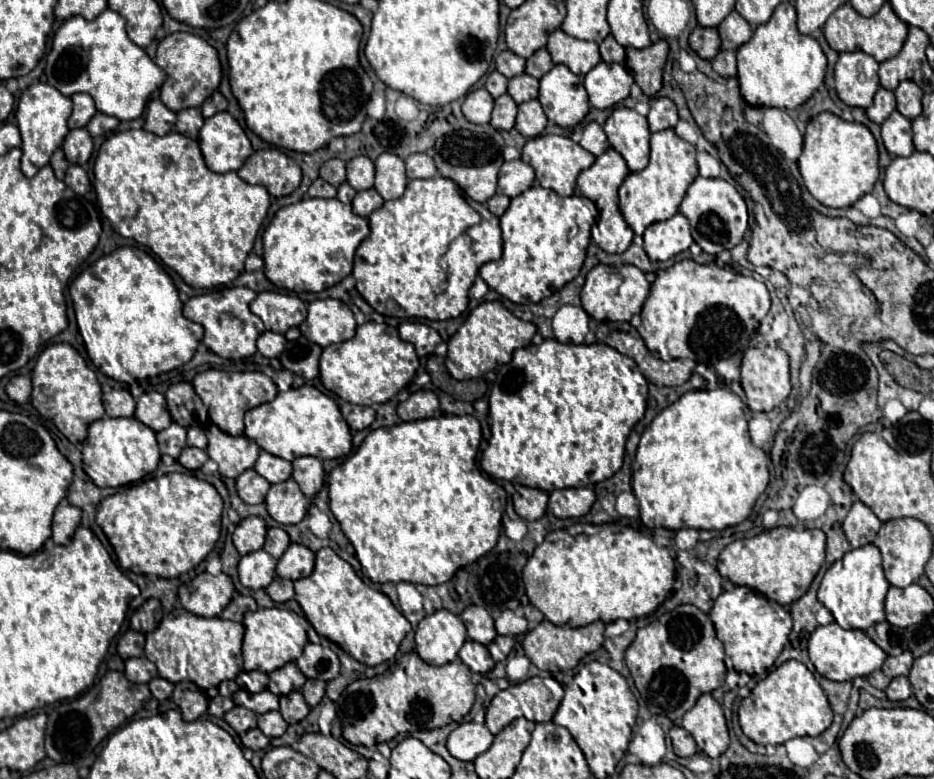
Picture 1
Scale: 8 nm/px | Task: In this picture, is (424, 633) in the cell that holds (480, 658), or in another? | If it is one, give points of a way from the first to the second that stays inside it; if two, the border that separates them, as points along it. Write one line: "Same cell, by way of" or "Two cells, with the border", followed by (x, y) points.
Two cells, with the border (458, 659), (459, 651), (462, 649), (464, 642), (466, 642), (468, 638)

